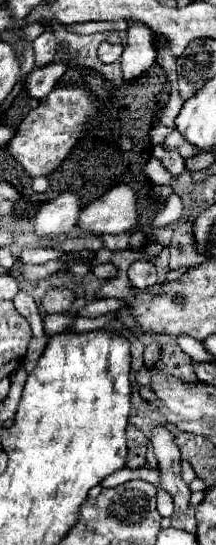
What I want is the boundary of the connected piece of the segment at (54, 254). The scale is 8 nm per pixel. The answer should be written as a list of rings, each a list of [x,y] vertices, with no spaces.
[[[51,248],[25,249],[21,253],[21,262],[24,264],[44,264],[50,260],[59,259],[67,253]]]

